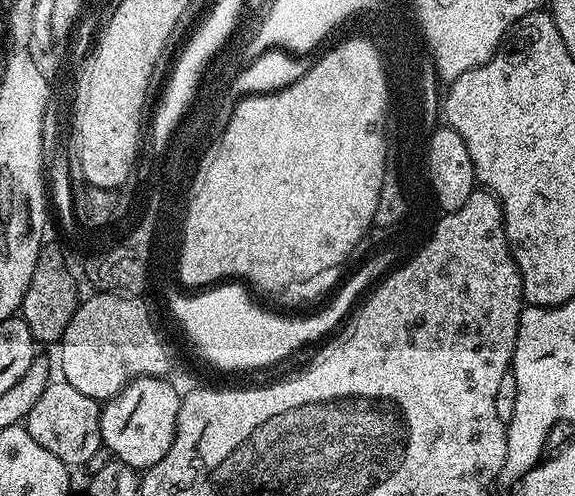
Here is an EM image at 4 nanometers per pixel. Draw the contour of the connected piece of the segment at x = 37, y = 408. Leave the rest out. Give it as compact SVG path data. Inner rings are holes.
M52 381L30 409L26 426L30 437L34 437L34 441L38 441L42 449L46 449L46 453L54 453L54 457L58 457L58 461L62 461L70 469L83 468L102 446L100 408L101 404L97 400L86 397L86 393L78 393L74 385Z

